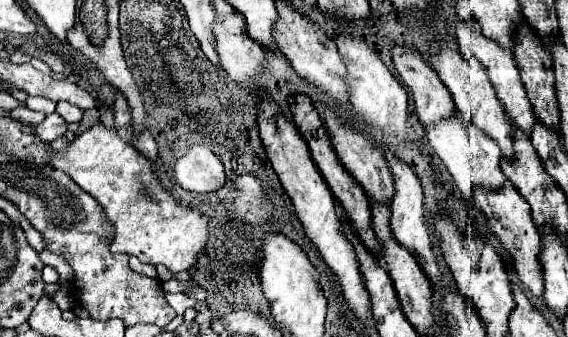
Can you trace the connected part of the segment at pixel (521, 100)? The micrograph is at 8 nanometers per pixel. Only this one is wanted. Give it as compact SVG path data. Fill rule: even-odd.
M475 19L461 21L457 25L457 37L459 37L461 47L463 49L471 49L473 55L485 65L485 69L489 73L489 81L491 81L491 85L493 85L499 101L503 103L509 121L529 137L531 129L535 125L535 113L531 109L531 103L527 101L527 93L523 93L523 81L519 81L519 69L515 69L515 57L511 57L511 51L505 51L495 41L483 37L481 29L479 29L479 23Z

